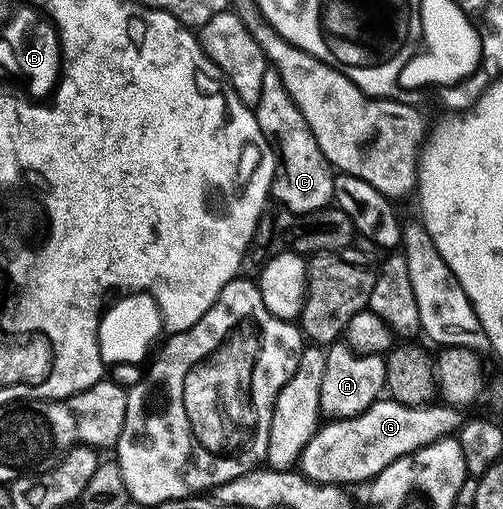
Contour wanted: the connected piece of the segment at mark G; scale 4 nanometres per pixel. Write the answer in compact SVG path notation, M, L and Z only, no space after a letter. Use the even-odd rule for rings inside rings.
M392 398L377 400L366 411L351 419L331 420L320 425L317 432L312 436L299 461L300 471L309 480L317 481L320 484L335 484L338 486L350 486L353 482L369 482L379 475L393 461L415 449L425 445L433 444L437 440L452 437L458 429L465 424L467 416L462 409L456 405L438 404L410 405L399 403Z

